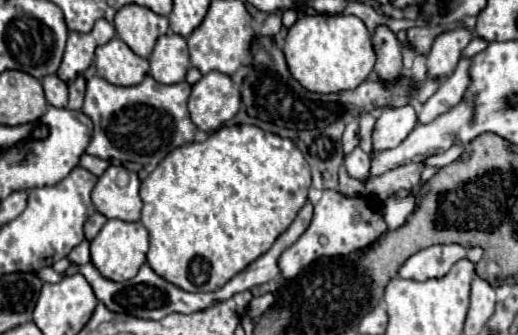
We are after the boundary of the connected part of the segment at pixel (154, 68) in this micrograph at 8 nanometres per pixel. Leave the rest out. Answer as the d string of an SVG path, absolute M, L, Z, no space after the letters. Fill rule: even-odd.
M166 33L158 37L156 47L148 61L150 61L150 75L158 83L170 85L182 81L190 67L186 39L178 37L176 33Z

